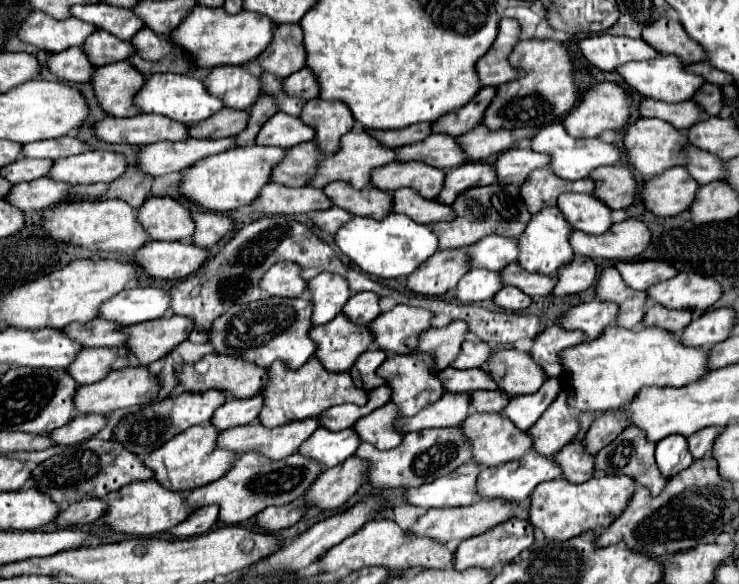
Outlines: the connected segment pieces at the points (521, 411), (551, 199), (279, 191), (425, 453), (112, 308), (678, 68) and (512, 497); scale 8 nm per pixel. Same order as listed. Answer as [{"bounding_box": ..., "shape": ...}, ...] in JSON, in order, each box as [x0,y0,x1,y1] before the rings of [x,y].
[{"bounding_box":[500,377,562,431],"shape":[[[552,377],[536,393],[530,393],[524,397],[512,397],[500,415],[508,417],[518,429],[526,431],[548,409],[548,405],[556,399],[560,389],[562,389],[562,381]]]},{"bounding_box":[520,169,594,213],"shape":[[[534,169],[528,179],[520,185],[520,197],[526,203],[530,213],[538,213],[548,205],[556,205],[560,193],[592,193],[594,183],[590,179],[580,181],[564,181],[556,177],[550,169]]]},{"bounding_box":[252,183,332,215],"shape":[[[276,183],[264,185],[256,201],[252,201],[254,215],[296,215],[328,209],[332,203],[322,189],[316,187],[284,187]]]},{"bounding_box":[354,429,470,489],"shape":[[[422,429],[406,433],[402,443],[390,451],[380,451],[374,445],[360,443],[354,453],[356,457],[368,461],[366,483],[374,489],[394,489],[394,487],[420,487],[424,483],[434,481],[436,477],[444,477],[470,461],[470,445],[464,441],[460,429]]]},{"bounding_box":[98,287,168,327],"shape":[[[134,287],[104,301],[98,309],[100,319],[120,327],[158,319],[168,309],[168,293],[162,287]]]},{"bounding_box":[616,55,704,103],"shape":[[[658,55],[648,61],[624,63],[624,65],[616,67],[616,73],[628,83],[630,89],[638,91],[640,95],[650,97],[650,99],[658,99],[658,101],[668,101],[668,103],[692,99],[692,93],[696,93],[696,89],[704,83],[702,77],[686,73],[684,67],[680,65],[680,61],[676,61],[676,57],[664,57],[664,55]]]},{"bounding_box":[476,453,562,503],"shape":[[[526,453],[522,459],[508,461],[496,467],[484,467],[476,479],[476,495],[480,499],[504,499],[512,503],[522,503],[538,483],[552,481],[562,475],[560,467],[550,457],[540,457],[538,453]]]}]

